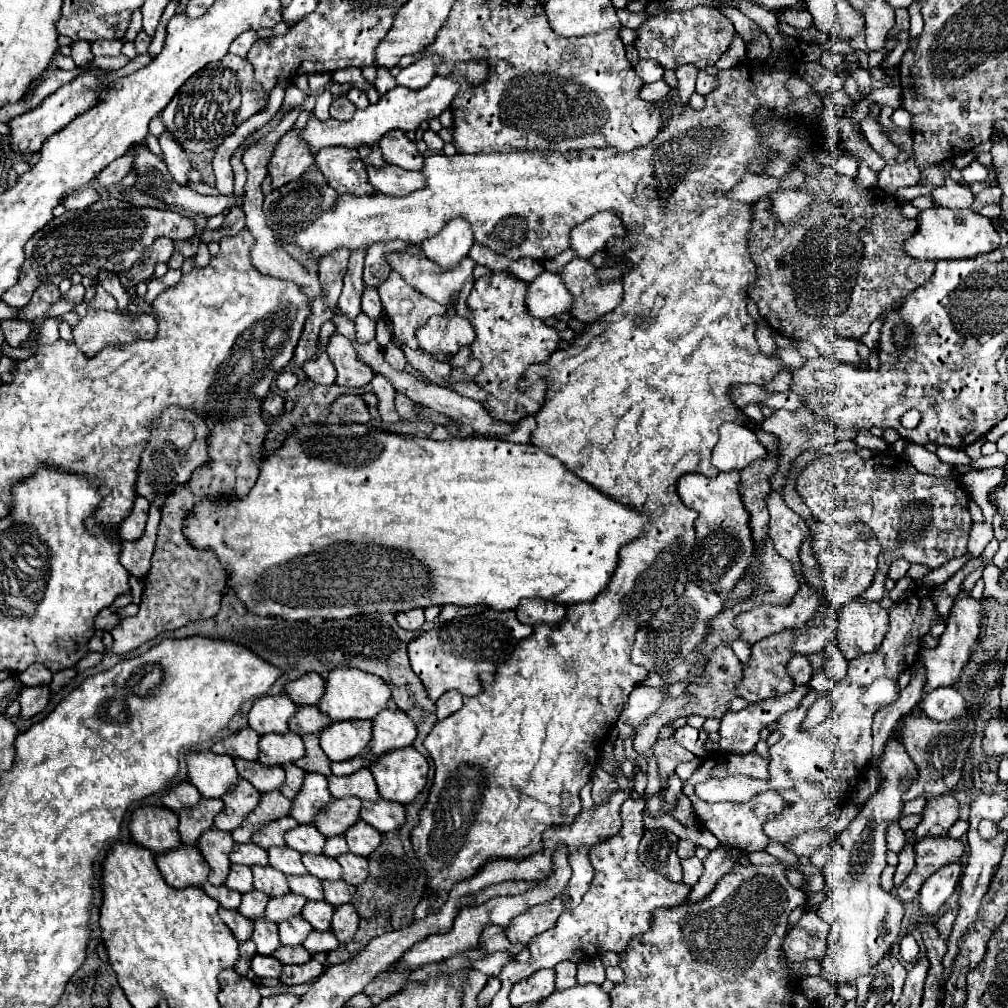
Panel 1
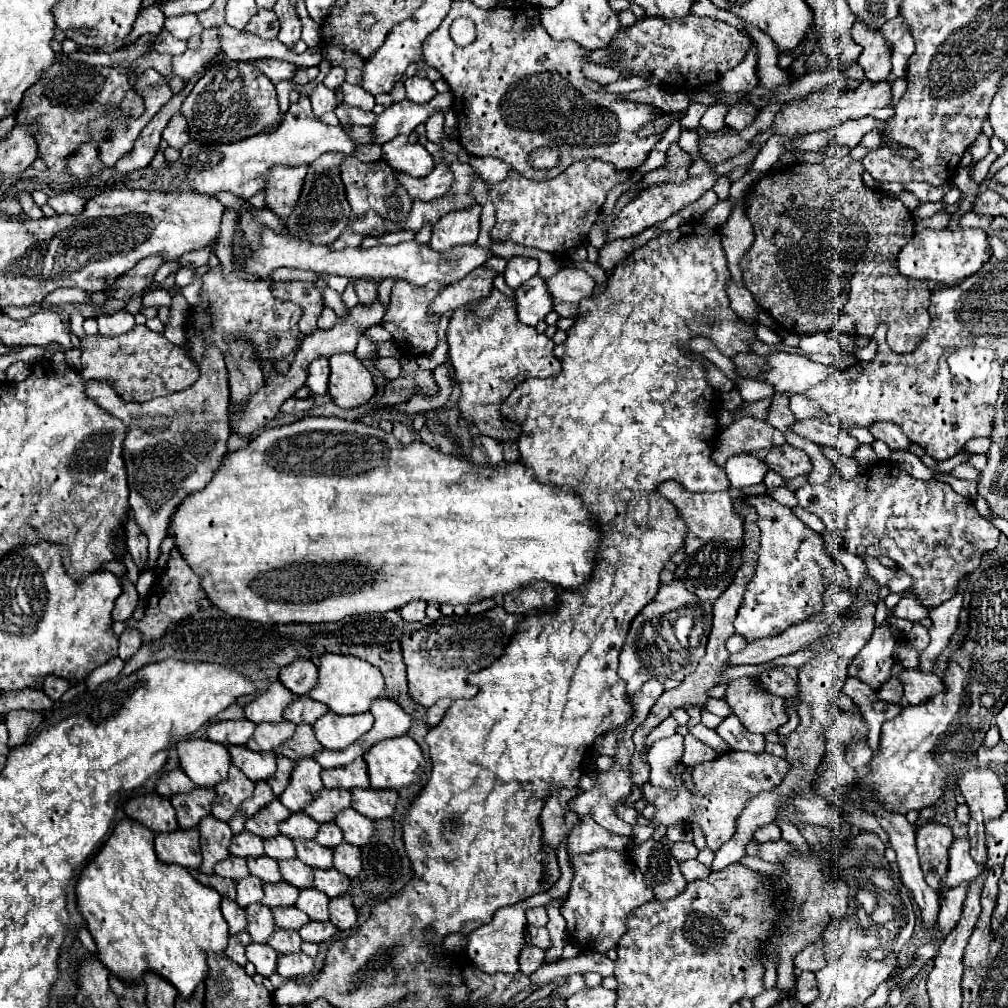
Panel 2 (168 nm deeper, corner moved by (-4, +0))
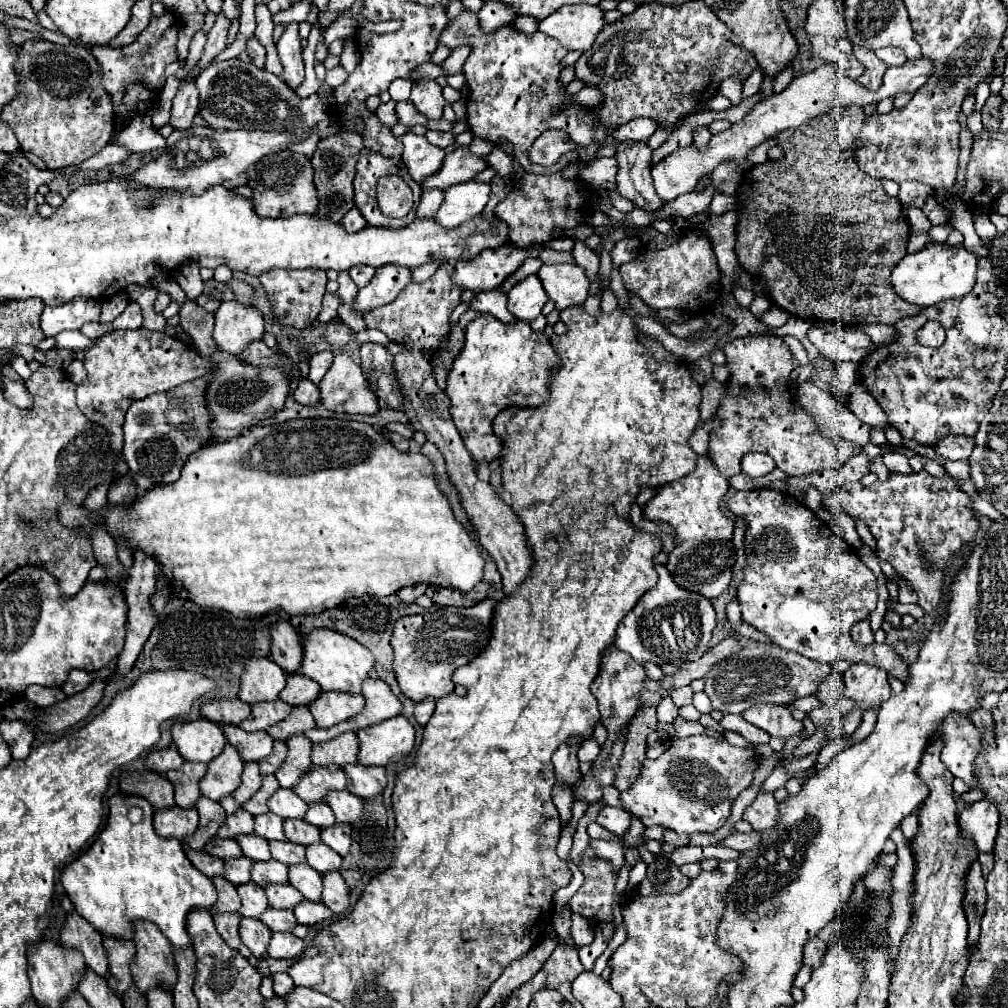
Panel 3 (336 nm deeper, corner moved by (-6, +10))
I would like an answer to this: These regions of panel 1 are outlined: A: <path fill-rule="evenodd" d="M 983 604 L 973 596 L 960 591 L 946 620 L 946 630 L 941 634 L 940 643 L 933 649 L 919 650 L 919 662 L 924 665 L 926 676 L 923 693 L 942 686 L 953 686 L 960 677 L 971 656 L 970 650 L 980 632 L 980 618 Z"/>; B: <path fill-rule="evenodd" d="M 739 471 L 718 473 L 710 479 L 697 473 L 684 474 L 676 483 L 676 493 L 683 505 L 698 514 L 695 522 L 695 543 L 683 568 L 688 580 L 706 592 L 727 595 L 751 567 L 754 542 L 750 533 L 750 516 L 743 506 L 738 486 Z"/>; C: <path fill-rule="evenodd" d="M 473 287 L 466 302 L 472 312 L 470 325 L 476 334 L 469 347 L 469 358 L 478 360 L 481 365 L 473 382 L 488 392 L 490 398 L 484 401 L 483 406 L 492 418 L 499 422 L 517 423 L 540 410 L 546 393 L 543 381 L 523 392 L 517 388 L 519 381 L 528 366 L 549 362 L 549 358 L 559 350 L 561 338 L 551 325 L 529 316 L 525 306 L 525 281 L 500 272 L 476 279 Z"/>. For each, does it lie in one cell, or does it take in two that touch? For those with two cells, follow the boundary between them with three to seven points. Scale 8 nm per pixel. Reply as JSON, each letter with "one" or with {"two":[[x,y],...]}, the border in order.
{"A":"one","B":"one","C":"one"}

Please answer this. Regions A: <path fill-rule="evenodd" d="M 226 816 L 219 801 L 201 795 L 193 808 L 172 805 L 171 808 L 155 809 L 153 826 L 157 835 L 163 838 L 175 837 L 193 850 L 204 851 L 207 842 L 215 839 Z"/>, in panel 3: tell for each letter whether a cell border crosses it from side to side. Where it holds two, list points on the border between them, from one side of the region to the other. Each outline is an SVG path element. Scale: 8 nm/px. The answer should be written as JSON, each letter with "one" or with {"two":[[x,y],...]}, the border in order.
{"A":{"two":[[195,807],[198,823],[195,829],[182,840]]}}

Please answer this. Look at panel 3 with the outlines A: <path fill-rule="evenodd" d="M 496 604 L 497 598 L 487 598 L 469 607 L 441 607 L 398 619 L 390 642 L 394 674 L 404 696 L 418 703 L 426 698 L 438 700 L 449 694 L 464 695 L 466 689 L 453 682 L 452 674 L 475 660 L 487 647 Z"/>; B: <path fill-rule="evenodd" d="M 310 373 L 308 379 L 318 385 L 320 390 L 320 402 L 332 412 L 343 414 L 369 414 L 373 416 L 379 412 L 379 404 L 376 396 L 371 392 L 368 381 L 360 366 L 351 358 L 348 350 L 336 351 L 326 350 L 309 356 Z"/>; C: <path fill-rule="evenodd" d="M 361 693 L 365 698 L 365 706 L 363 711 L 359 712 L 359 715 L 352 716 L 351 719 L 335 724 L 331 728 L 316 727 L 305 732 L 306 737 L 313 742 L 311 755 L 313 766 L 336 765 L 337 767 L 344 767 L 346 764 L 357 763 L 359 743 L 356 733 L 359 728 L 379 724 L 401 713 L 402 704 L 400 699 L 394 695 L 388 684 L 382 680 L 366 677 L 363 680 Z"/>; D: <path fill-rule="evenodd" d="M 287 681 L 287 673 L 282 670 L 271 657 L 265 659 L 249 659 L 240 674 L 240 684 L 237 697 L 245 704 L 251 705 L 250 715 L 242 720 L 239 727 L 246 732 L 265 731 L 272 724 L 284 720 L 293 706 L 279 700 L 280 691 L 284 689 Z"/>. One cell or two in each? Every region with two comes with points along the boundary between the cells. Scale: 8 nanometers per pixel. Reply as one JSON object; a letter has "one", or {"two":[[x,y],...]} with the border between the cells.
{"A":"one","B":{"two":[[335,352],[331,365],[319,382],[319,385]]},"C":{"two":[[355,733],[353,731],[346,731],[325,742],[313,743]]},"D":{"two":[[278,699],[264,701],[250,704]]}}

